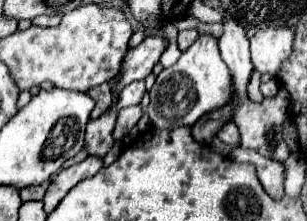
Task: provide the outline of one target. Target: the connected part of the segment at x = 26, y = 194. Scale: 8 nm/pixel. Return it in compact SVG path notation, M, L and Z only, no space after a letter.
M43 182L43 184L37 184L37 186L23 188L23 190L21 190L21 200L23 200L23 202L27 202L27 200L43 200L47 186L49 186L49 182Z

